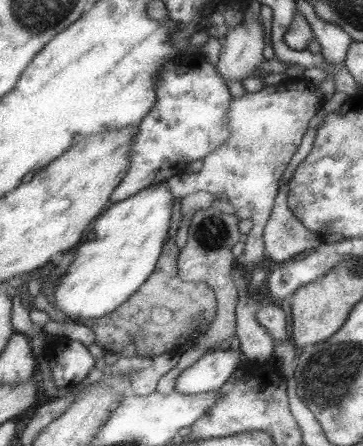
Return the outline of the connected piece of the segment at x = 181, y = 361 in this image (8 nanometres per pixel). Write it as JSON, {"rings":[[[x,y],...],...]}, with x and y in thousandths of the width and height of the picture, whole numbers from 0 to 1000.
{"rings":[[[554,466],[543,471],[518,502],[512,543],[499,556],[485,601],[493,626],[512,632],[559,632],[587,650],[595,670],[595,709],[559,735],[529,765],[529,774],[501,789],[482,823],[433,852],[427,879],[466,886],[479,874],[488,839],[512,823],[529,821],[570,785],[614,780],[631,769],[647,742],[647,686],[656,673],[656,643],[639,623],[639,601],[647,599],[636,554],[658,540],[653,489],[620,482],[595,466]]]}

